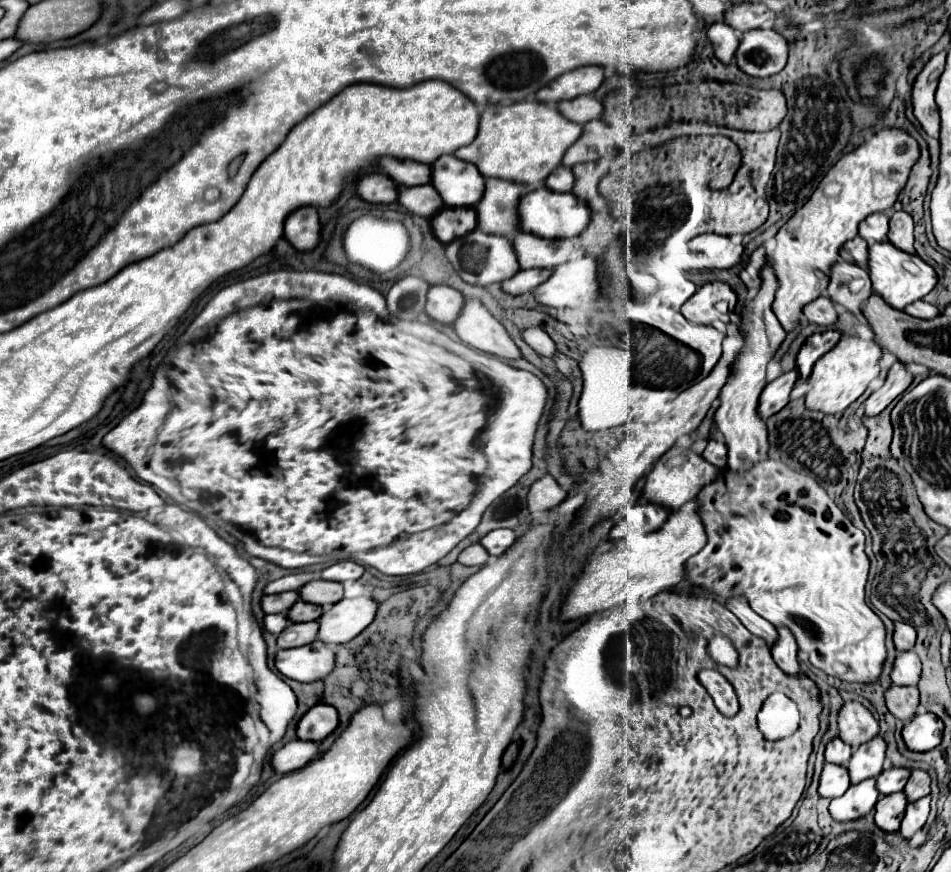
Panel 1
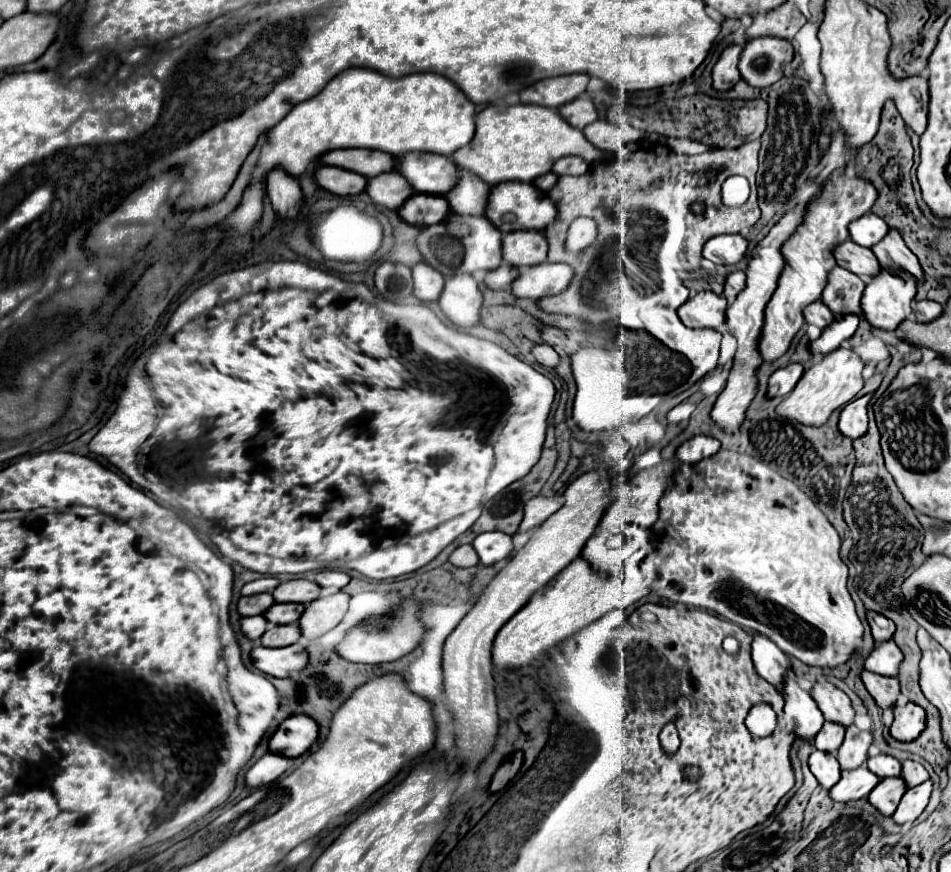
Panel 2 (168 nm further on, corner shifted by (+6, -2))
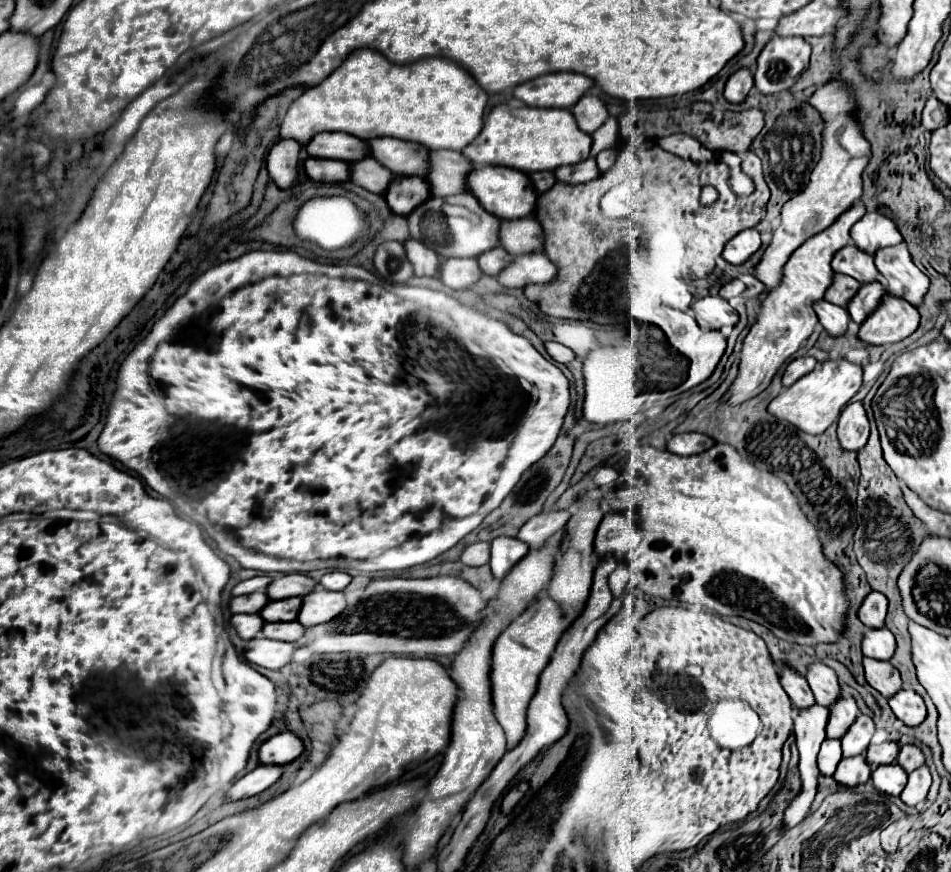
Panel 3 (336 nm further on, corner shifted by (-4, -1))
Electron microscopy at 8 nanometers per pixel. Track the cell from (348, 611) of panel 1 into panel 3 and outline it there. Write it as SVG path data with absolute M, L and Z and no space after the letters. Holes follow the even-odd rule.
M317 589L317 591L303 597L303 607L301 607L297 621L305 627L329 623L339 613L343 613L345 607L347 607L347 601L345 601L343 593Z

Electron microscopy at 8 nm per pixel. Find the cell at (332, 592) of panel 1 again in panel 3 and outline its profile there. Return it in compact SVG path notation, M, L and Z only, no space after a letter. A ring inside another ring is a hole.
M289 573L279 579L273 579L273 585L269 585L267 593L273 601L287 599L287 597L305 597L313 593L317 587L317 581L303 573Z

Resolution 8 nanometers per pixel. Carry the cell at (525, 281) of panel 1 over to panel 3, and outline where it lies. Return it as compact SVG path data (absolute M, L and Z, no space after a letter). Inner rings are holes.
M497 247L497 249L491 249L489 253L483 253L479 257L479 267L485 275L497 277L511 261L513 261L513 257L509 257L509 253L505 253L505 249Z

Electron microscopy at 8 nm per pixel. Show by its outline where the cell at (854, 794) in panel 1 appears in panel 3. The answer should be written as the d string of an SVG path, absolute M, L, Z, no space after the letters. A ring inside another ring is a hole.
M849 757L849 759L841 759L841 765L837 767L837 773L833 775L833 779L845 787L857 787L863 785L871 779L873 769L867 763L867 757Z

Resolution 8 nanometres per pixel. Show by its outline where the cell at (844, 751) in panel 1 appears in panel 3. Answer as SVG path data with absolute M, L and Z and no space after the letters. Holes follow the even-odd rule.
M841 697L841 701L837 701L837 705L829 707L829 711L831 711L831 715L829 715L829 725L827 725L827 737L841 739L859 715L857 703L853 697Z

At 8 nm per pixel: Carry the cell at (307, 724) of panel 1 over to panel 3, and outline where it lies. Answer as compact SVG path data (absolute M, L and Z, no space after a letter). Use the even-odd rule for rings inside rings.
M283 731L269 741L265 741L259 749L259 759L263 765L287 765L301 757L305 751L303 741L293 731Z

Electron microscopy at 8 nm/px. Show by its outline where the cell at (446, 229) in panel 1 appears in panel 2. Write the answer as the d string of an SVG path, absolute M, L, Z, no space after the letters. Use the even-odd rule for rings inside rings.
M413 194L397 210L397 214L413 226L429 226L429 224L443 222L449 214L449 206L447 206L447 200L443 196Z

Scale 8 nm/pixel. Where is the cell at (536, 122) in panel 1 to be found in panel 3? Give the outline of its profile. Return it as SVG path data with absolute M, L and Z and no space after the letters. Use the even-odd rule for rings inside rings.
M497 105L485 119L483 131L477 139L463 149L463 155L473 161L475 167L499 165L511 167L523 173L535 171L555 171L561 165L573 165L591 155L591 135L583 133L571 111L567 109L537 109Z

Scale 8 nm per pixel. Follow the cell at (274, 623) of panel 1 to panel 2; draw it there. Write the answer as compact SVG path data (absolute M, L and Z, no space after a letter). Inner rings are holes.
M249 616L249 618L241 618L239 620L239 626L241 626L241 632L253 640L253 642L259 642L259 638L263 636L263 632L269 628L267 620L263 616Z

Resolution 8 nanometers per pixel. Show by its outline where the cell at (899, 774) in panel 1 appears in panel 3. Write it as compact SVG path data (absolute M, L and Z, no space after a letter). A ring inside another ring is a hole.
M885 741L881 745L869 745L869 749L867 749L867 761L875 767L893 765L893 763L897 763L897 757L899 757L899 745L891 743L891 741Z

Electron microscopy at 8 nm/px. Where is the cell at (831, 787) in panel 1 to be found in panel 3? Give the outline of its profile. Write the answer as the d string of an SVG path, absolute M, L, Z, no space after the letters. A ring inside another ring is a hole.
M825 739L825 745L821 745L821 751L819 751L819 770L823 775L827 777L833 777L839 761L843 759L841 755L841 741L829 741ZM825 769L831 769L831 771L825 771Z

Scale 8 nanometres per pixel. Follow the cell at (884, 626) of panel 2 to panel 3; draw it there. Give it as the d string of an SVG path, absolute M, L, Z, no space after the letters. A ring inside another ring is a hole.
M871 591L859 609L859 619L869 629L881 629L885 627L885 615L887 615L887 597L883 593Z

